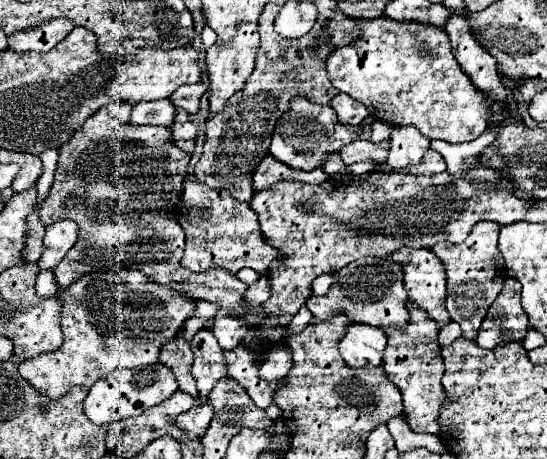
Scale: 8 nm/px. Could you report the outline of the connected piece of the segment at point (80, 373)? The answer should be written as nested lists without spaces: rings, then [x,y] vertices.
[[[121,270],[121,272],[95,272],[85,274],[69,288],[59,292],[63,302],[61,312],[61,328],[63,328],[63,346],[51,354],[37,354],[19,364],[19,374],[35,388],[39,394],[47,396],[49,400],[57,400],[71,386],[87,386],[91,388],[101,376],[117,370],[117,368],[143,368],[147,364],[157,362],[159,350],[163,342],[171,340],[181,332],[185,320],[189,318],[191,310],[195,308],[195,300],[183,298],[181,294],[167,290],[159,284],[149,282],[137,270]]]

